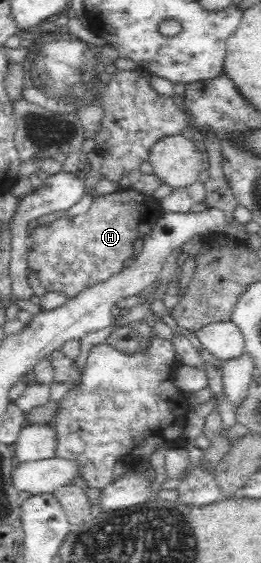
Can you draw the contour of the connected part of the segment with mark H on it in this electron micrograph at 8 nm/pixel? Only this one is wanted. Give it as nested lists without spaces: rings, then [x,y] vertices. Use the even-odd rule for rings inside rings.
[[[119,189],[111,194],[95,196],[88,211],[81,215],[63,216],[53,222],[33,225],[29,243],[34,243],[34,247],[28,250],[27,264],[36,271],[40,285],[46,291],[64,293],[69,298],[76,297],[83,289],[106,281],[123,270],[124,261],[134,256],[133,242],[151,233],[160,212],[159,202],[152,195],[134,190]]]

